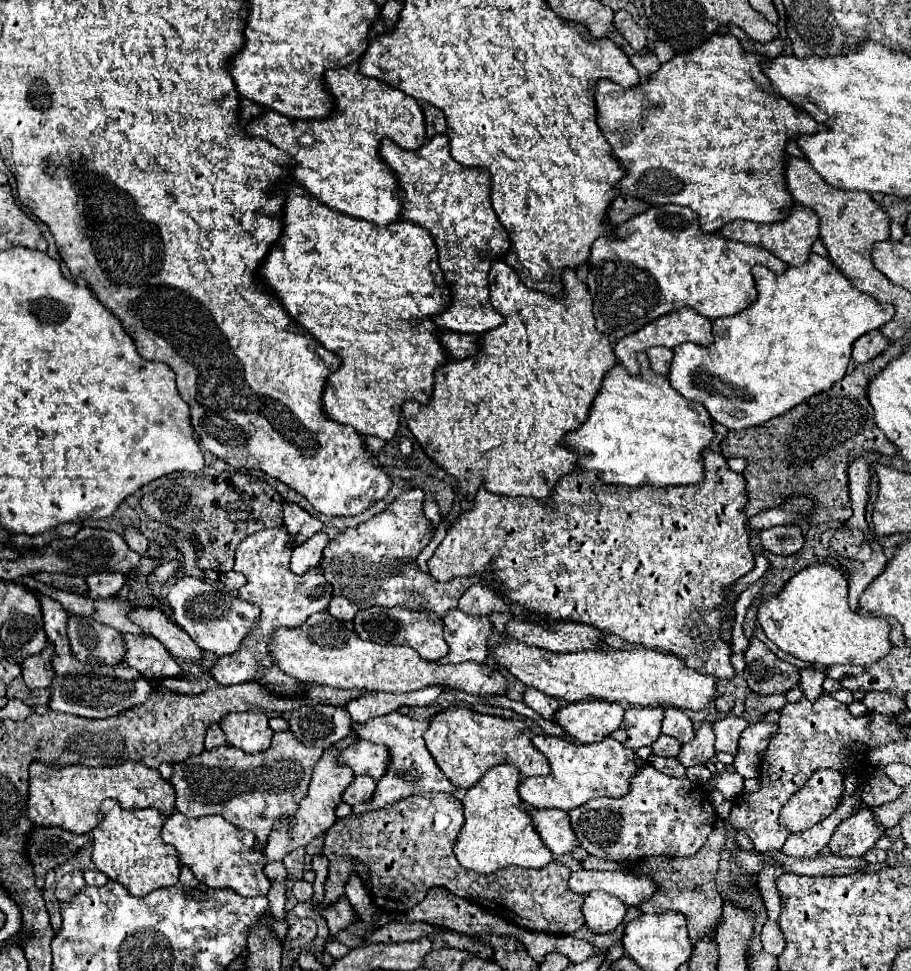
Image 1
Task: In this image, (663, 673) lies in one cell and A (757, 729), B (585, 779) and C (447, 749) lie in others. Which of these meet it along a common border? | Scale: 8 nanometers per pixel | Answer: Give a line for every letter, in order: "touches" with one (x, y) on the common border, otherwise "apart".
A: apart
B: apart
C: apart

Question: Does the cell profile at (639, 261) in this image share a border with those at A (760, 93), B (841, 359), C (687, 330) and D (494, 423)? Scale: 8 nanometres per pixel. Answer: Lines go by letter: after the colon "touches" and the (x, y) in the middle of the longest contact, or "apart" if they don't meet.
A: touches (692, 211)
B: touches (755, 288)
C: touches (666, 314)
D: touches (594, 316)

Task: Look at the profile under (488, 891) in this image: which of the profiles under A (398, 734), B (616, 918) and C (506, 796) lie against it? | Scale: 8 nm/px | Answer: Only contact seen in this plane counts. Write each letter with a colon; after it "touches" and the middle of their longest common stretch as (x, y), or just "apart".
A: touches (411, 795)
B: touches (581, 911)
C: touches (479, 871)

